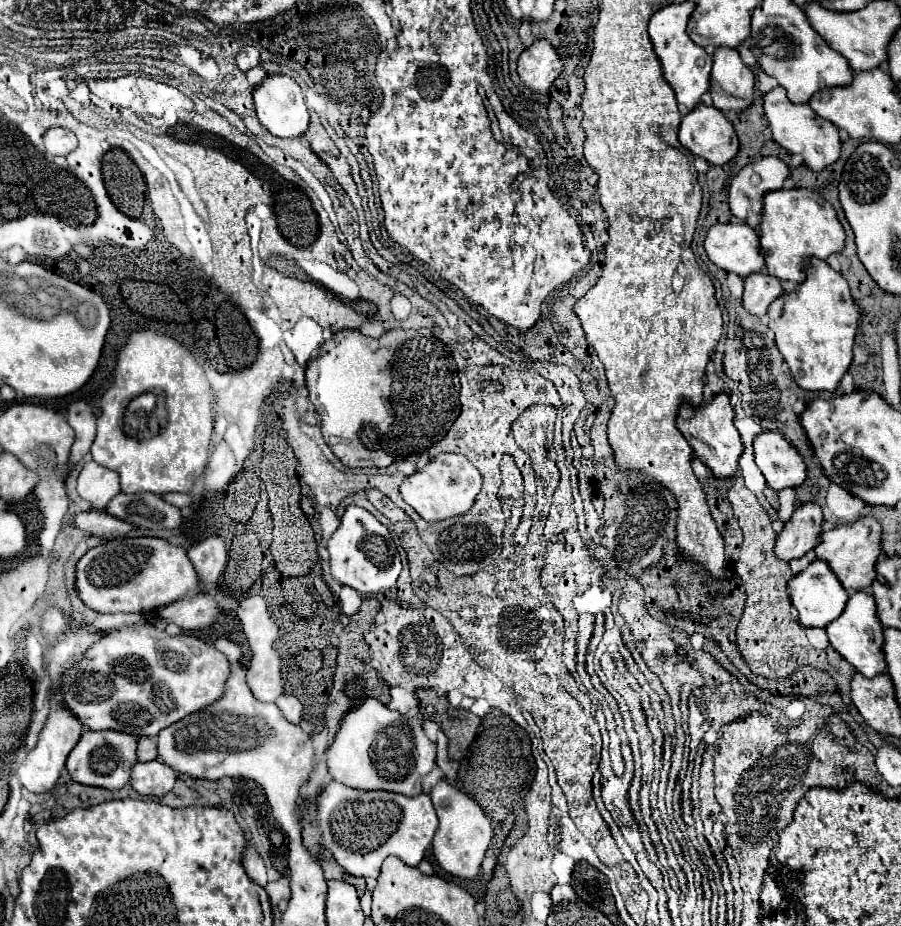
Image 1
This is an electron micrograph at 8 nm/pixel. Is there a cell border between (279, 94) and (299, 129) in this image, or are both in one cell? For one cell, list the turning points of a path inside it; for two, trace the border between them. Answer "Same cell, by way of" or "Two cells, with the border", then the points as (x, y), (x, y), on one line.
Same cell, by way of (292, 112)

